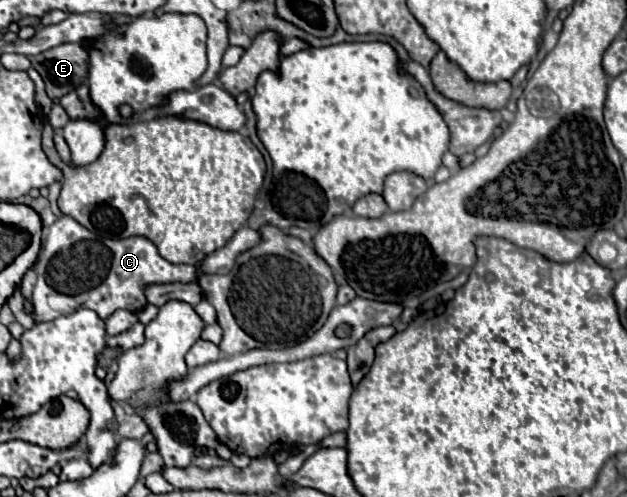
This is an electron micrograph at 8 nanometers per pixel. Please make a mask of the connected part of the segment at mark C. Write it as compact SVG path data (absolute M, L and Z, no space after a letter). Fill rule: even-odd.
M61 216L53 226L47 228L39 260L33 268L37 272L37 284L33 288L35 322L45 322L61 314L75 312L83 304L91 306L91 310L95 310L103 320L117 308L139 312L147 304L143 294L145 284L165 284L177 280L189 282L197 278L193 276L195 266L167 262L159 256L157 248L147 238L101 238L87 228L81 228L81 224L69 216ZM53 294L61 294L65 302L61 310L59 306L51 306L49 298Z

